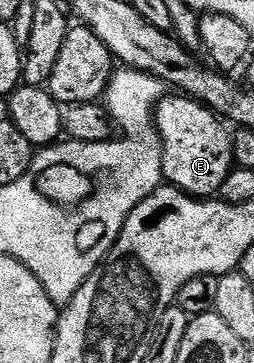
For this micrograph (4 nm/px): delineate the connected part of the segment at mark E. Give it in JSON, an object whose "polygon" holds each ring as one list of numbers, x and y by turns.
{"polygon":[[167,93,155,107,155,128,159,130,159,140,163,146,163,178,170,186,194,195,197,199,210,199,218,196,225,177,235,167,232,132,223,128,224,120,210,107,203,106,198,99,192,99,182,93]]}

